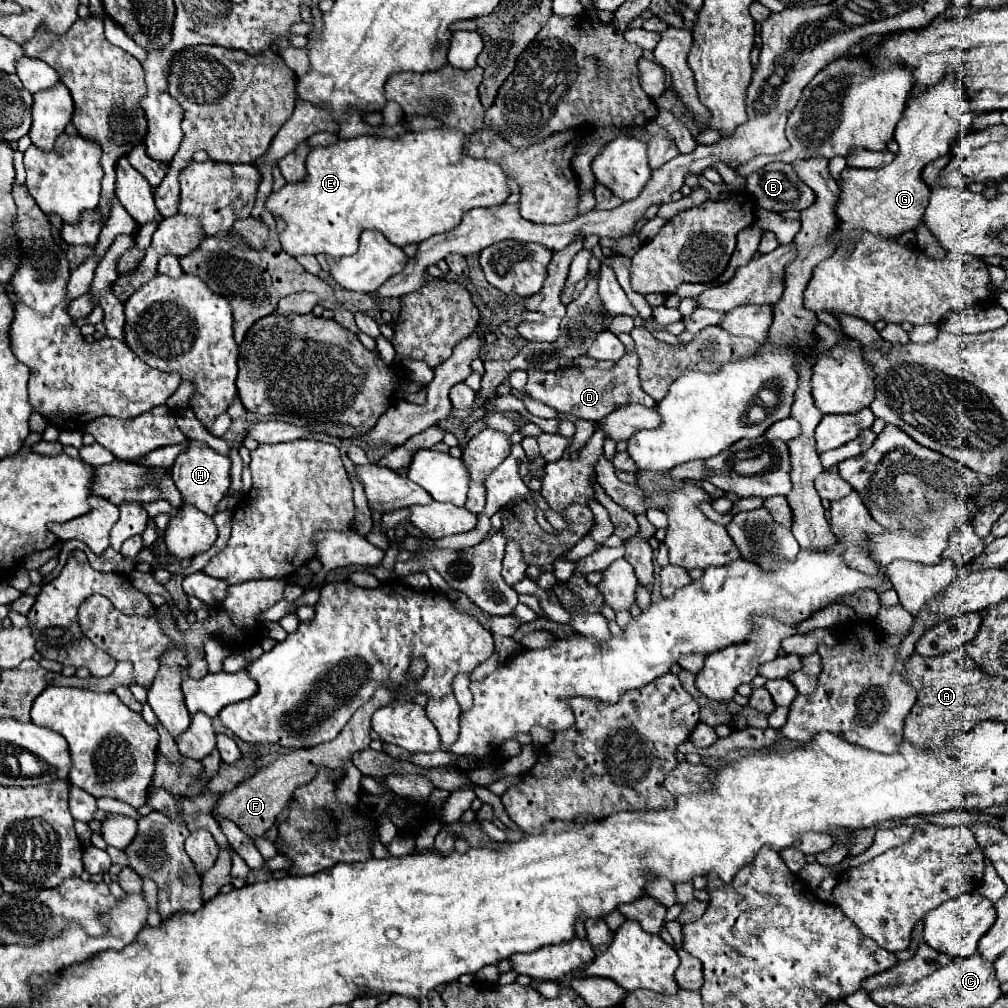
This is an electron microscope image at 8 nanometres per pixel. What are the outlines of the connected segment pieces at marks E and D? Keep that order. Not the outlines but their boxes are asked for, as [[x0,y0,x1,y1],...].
[[264,130,508,258],[526,352,656,422]]

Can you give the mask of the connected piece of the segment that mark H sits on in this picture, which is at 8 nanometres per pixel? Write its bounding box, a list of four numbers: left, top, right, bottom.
[170,440,230,516]

